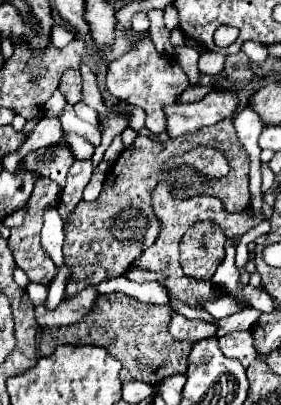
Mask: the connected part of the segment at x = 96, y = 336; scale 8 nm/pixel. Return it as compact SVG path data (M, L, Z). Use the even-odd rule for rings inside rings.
M101 294L97 306L81 322L63 328L45 328L39 340L39 354L51 356L61 344L95 344L109 350L109 354L123 364L121 380L141 380L147 384L157 384L165 376L185 372L187 356L191 352L191 342L175 340L167 332L171 310L167 306L155 306L139 302L127 294Z

